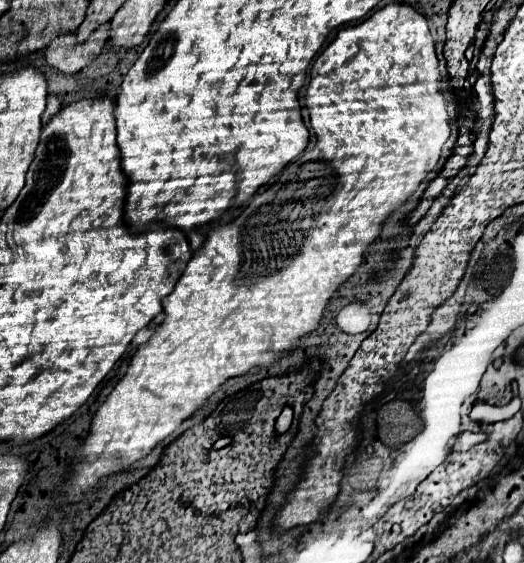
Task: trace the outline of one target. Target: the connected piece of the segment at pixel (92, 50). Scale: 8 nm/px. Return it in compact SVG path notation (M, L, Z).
M109 23L99 25L83 43L77 43L75 33L63 33L55 37L45 51L47 63L61 73L77 73L101 53L105 41L109 39L109 29Z

